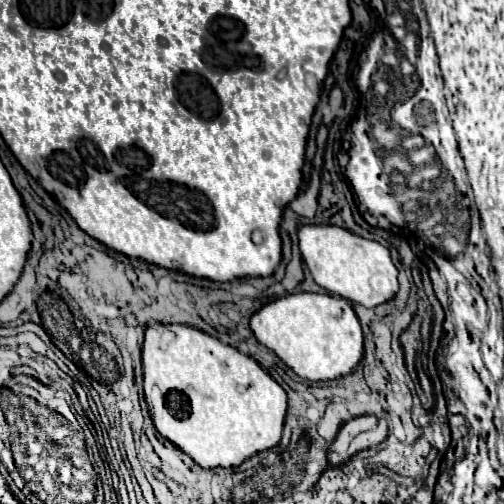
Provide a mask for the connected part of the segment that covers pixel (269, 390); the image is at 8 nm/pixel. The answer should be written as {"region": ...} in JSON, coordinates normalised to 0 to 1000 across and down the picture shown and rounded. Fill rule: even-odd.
{"region":[[[369,643],[294,647],[282,683],[282,726],[286,786],[310,853],[401,929],[476,925],[488,909],[556,877],[571,806],[567,778],[536,742],[516,730],[504,710],[472,698],[452,683],[440,683],[433,671]]]}

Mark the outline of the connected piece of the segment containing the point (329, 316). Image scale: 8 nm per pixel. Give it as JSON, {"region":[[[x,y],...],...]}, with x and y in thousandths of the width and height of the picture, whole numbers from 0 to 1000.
{"region":[[[591,579],[524,603],[496,631],[516,683],[607,754],[663,754],[706,730],[718,710],[718,651],[698,603],[675,587]]]}

